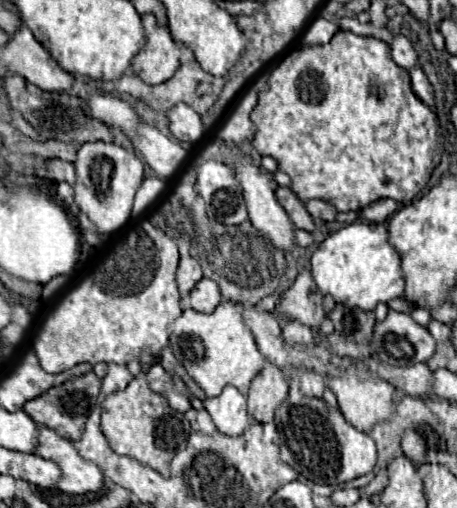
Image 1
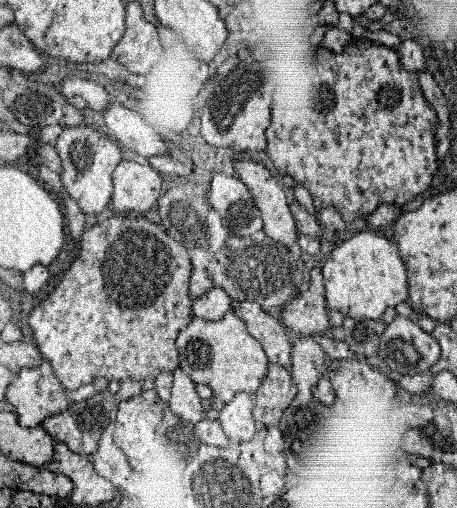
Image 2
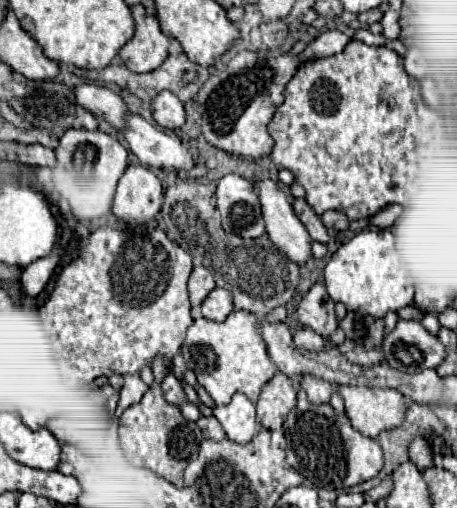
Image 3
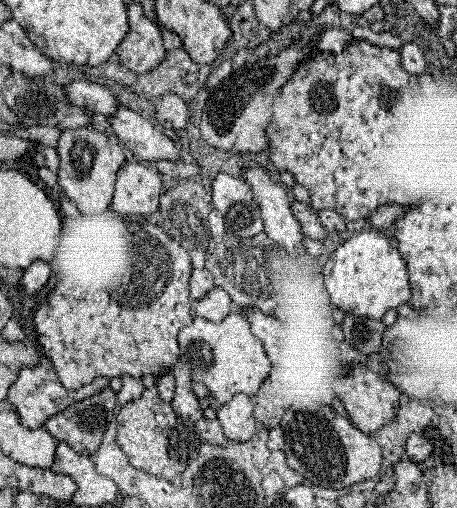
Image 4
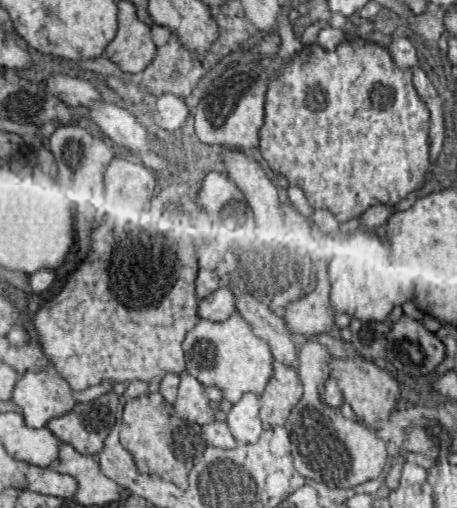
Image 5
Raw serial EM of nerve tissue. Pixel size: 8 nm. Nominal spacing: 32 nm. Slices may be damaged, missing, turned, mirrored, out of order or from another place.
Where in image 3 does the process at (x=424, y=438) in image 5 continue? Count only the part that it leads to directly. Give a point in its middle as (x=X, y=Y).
(x=421, y=451)

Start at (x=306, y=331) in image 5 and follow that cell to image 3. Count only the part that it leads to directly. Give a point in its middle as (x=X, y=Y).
(x=317, y=310)

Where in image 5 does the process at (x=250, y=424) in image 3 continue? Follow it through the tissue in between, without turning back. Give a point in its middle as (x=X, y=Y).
(x=244, y=421)

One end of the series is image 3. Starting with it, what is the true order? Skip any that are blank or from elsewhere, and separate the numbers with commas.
3, 1, 4, 2, 5

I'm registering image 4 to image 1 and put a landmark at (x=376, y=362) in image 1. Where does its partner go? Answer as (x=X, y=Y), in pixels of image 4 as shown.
(x=385, y=369)

